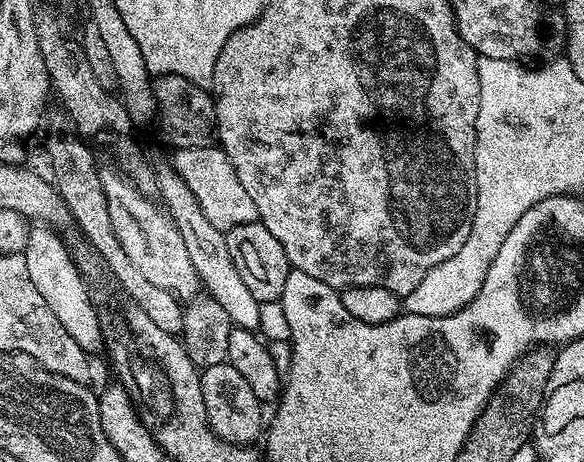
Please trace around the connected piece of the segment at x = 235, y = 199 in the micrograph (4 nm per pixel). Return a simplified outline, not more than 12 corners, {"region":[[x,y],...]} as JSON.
{"region":[[177,148],[169,160],[201,214],[226,234],[256,223],[223,149]]}

